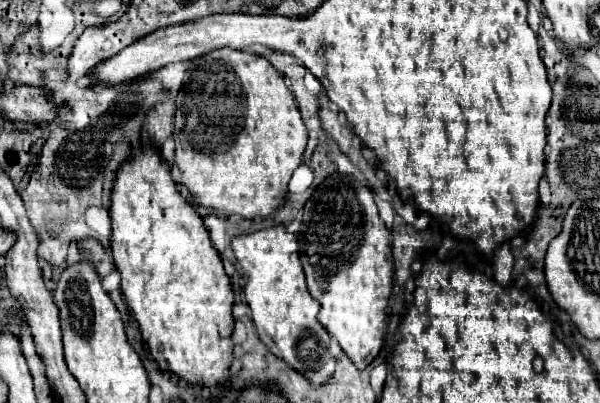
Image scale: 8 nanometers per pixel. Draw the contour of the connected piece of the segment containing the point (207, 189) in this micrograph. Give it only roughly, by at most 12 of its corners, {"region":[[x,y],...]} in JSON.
{"region":[[254,52],[192,60],[176,166],[204,210],[270,216],[306,126]]}

